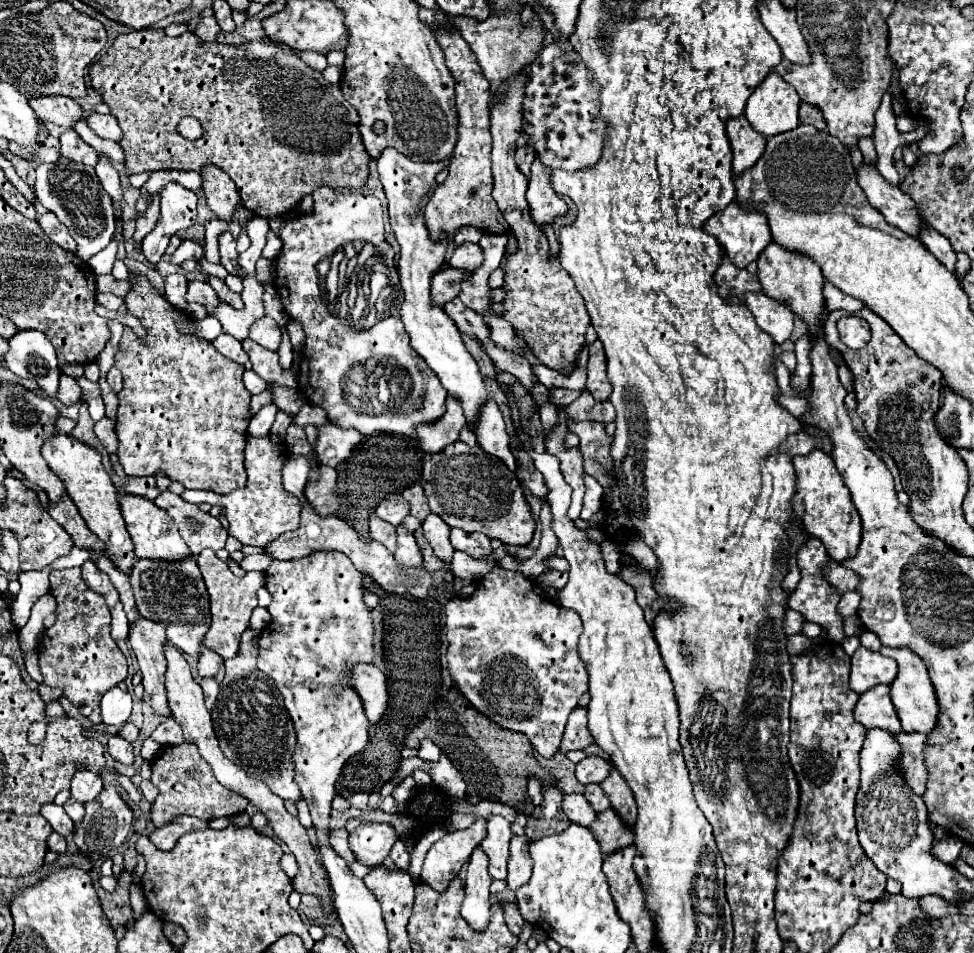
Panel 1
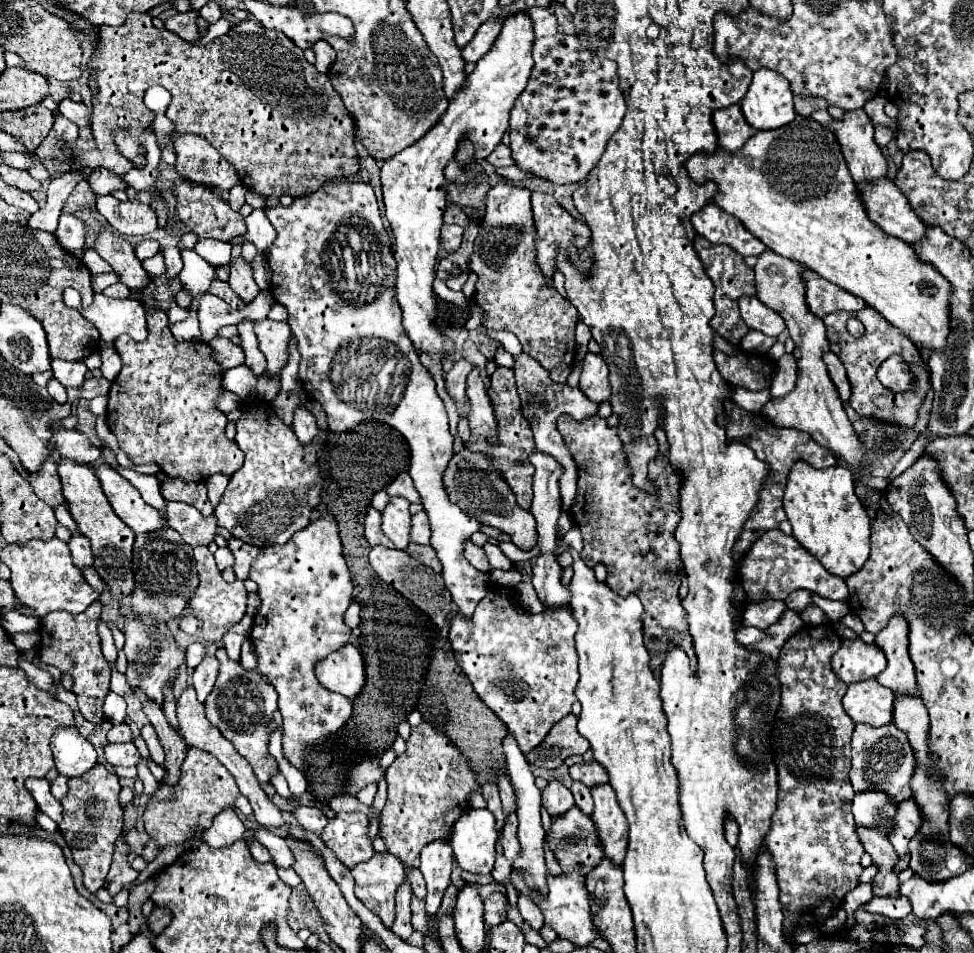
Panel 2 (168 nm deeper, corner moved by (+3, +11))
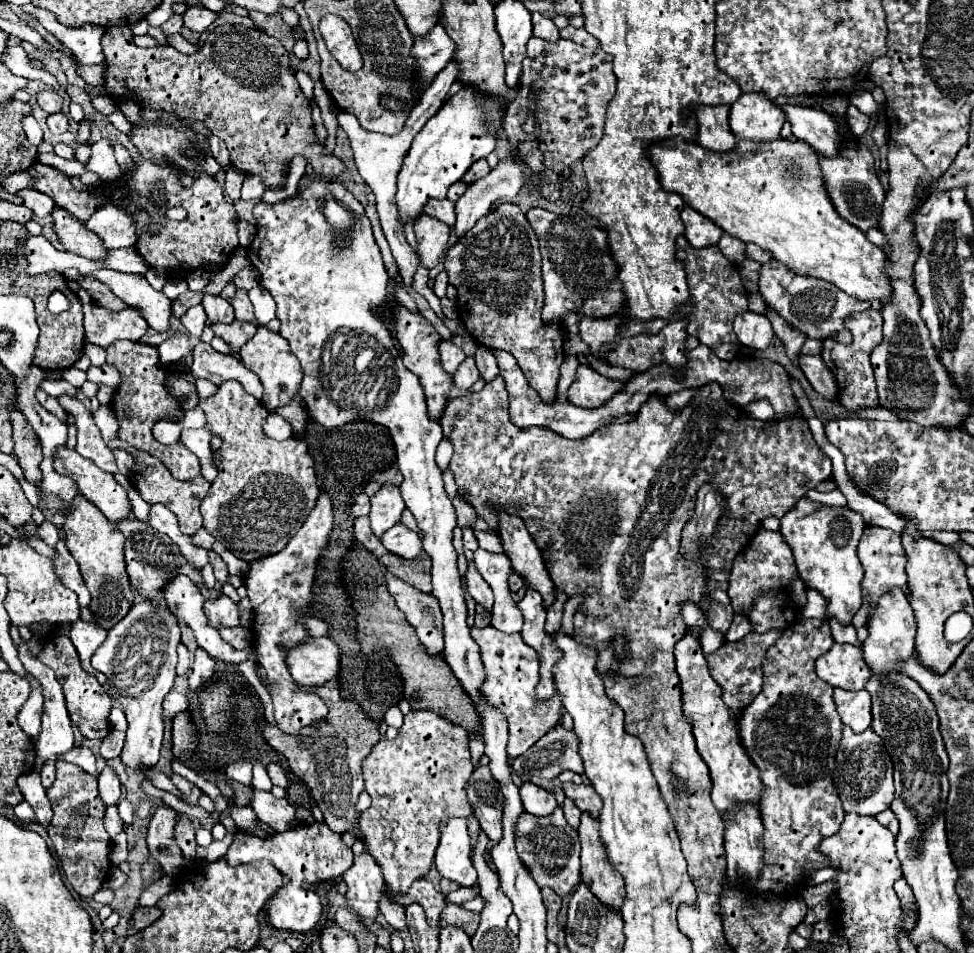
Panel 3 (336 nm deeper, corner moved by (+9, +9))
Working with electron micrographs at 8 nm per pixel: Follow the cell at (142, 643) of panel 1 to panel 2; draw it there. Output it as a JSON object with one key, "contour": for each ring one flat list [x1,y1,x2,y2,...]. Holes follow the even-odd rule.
{"contour":[[143,705,143,711,145,715,149,717,155,733,157,733,157,739,165,751,165,761,163,761,163,769,165,769,165,779,163,783,167,785,175,785,179,781,179,767,181,767,181,761,185,757,185,751,187,751,187,745,183,741,181,735,177,735,171,725,167,723,165,719,165,713,163,713,163,707,157,709,157,705]]}

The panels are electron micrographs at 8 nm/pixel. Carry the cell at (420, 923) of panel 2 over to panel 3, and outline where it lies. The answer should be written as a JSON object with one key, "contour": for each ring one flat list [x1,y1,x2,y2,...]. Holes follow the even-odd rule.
{"contour":[[383,897,381,899,381,915,385,915,385,919,389,921,389,925,395,927,397,931,407,929,407,923,405,923,405,907,403,905,389,903,387,897]]}

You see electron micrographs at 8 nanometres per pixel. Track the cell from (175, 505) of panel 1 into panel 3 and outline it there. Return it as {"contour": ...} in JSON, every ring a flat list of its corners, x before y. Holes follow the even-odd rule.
{"contour":[[201,527,201,531,197,531,197,533,191,537,191,543,195,543,197,547,203,547,203,549,211,549,213,543,215,543,215,539,211,537,211,533,209,533,205,527]]}

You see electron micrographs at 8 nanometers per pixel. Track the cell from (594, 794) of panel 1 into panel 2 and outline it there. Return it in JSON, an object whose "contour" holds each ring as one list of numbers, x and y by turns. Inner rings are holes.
{"contour":[[573,783,571,793,573,793,573,799,575,799,575,807,579,807,585,815,589,815,593,811,591,789,585,789,585,785,581,785,581,783]]}

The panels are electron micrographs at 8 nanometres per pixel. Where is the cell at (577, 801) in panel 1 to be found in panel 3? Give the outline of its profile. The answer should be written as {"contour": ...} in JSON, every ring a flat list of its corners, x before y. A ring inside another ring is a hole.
{"contour":[[523,783,521,785,521,801,527,813,531,815,551,815,551,811,555,811,559,805,555,801,555,795,545,791,543,787,537,787,533,783]]}

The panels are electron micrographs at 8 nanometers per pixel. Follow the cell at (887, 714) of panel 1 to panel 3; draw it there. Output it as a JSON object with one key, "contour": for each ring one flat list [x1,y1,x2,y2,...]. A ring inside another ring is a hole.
{"contour":[[835,689,833,701,845,725,849,725,855,733,863,733,871,727,871,693,861,691,845,691]]}

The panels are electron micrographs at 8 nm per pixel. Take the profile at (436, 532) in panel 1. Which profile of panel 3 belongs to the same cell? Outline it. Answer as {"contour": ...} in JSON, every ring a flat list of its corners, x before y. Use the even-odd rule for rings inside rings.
{"contour":[[395,523,395,527,391,527,381,537,381,541,391,553,401,555,405,559,413,559,421,553,421,535,409,527,405,527,403,523]]}

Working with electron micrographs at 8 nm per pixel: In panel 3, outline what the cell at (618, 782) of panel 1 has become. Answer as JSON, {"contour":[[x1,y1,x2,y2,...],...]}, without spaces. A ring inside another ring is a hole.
{"contour":[[583,813,579,825,581,841,581,881,585,881,591,891,609,909,621,909,623,905,623,877,611,867,603,841,599,839,599,819]]}

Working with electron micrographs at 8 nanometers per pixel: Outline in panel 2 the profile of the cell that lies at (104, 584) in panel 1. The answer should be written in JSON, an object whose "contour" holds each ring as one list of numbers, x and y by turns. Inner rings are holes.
{"contour":[[79,531,71,533,71,539,67,541,67,547,69,547,73,563,77,567,93,567,93,553,89,549,89,541]]}

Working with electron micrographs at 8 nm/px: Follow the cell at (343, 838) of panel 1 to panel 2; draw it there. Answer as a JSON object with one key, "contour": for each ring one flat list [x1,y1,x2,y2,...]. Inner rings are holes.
{"contour":[[295,807,295,809,291,809,291,813,293,813,293,817,297,819,297,823,299,823,305,831,311,831,311,833,315,833,315,835,321,835,323,825,329,821,329,819,321,813,321,809,317,809,317,807]]}

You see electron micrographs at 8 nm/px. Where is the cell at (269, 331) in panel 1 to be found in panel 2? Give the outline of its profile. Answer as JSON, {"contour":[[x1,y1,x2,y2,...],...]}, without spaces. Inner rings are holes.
{"contour":[[265,319,255,325,255,335,259,341,259,351,267,359,267,373,277,377,289,361,289,339,291,339,289,325,285,321,277,323]]}

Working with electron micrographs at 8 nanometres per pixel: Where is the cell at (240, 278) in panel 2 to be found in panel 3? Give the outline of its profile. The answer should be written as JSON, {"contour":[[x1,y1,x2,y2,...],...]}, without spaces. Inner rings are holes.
{"contour":[[237,289,235,295,233,295,233,299,231,299,231,305,235,309,235,319,239,319,239,321,253,321,255,323,253,305,249,301,247,289]]}

